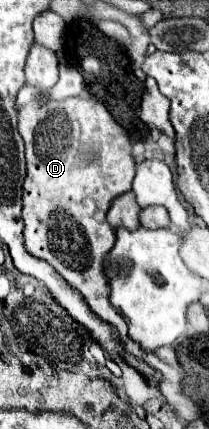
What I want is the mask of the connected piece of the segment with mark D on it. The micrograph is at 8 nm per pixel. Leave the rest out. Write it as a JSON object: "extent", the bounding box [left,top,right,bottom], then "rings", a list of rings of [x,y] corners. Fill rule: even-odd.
{"extent":[18,97,178,381],"rings":[[[72,97],[66,101],[50,101],[50,99],[36,99],[22,109],[18,109],[20,119],[20,135],[26,145],[26,181],[24,181],[24,241],[28,253],[34,257],[40,257],[48,261],[70,287],[80,291],[88,307],[106,323],[114,325],[120,333],[120,341],[124,343],[124,349],[132,353],[136,359],[144,361],[146,365],[154,367],[164,375],[166,381],[178,381],[178,373],[174,373],[166,363],[162,363],[154,353],[140,351],[140,345],[134,343],[128,337],[128,327],[124,319],[108,305],[108,281],[104,277],[102,263],[106,259],[106,253],[112,249],[116,241],[114,227],[106,221],[108,207],[114,197],[120,193],[130,191],[132,179],[134,179],[134,159],[132,159],[132,143],[128,139],[128,133],[124,127],[120,127],[114,117],[108,113],[108,121],[102,121],[102,109],[106,109],[100,101],[84,99],[84,97]]]}

